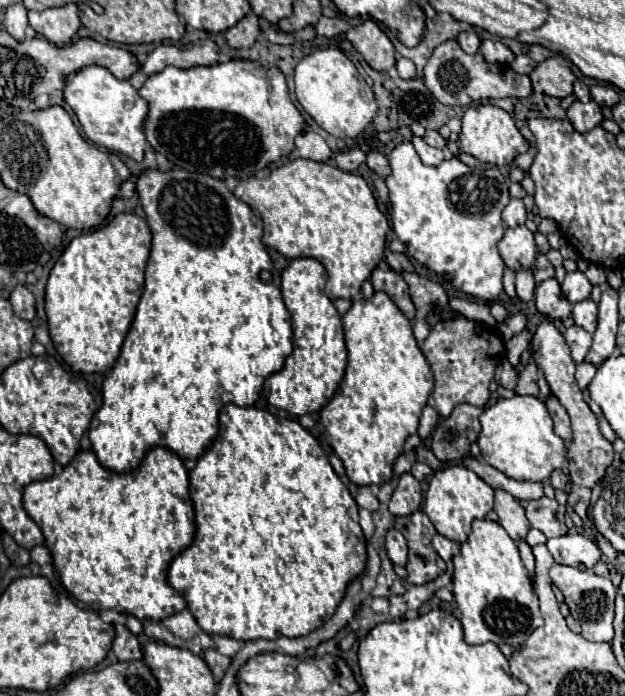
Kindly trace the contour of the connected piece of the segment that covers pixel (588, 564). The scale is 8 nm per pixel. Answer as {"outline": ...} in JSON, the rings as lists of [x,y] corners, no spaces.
{"outline":[[[568,533],[562,537],[548,539],[546,545],[556,563],[570,565],[580,571],[592,569],[602,557],[602,551],[598,549],[598,545],[580,533]]]}

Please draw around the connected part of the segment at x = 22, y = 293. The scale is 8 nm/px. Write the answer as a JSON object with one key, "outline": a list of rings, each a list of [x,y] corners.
{"outline":[[[16,285],[10,293],[10,303],[14,307],[14,313],[20,319],[28,319],[32,321],[36,309],[34,309],[34,295],[24,287],[24,285]]]}

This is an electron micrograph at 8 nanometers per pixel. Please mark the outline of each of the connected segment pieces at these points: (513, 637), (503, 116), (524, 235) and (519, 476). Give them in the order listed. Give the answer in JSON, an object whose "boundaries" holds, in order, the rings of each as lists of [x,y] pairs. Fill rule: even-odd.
{"boundaries":[[[[490,519],[474,521],[470,537],[460,545],[460,553],[454,555],[452,563],[452,593],[460,611],[466,643],[478,645],[492,641],[496,645],[508,643],[518,649],[528,635],[544,623],[530,573],[520,559],[516,543],[508,537],[500,523]]],[[[478,105],[478,107],[466,109],[462,115],[462,131],[460,131],[458,141],[464,153],[476,157],[482,163],[490,163],[498,167],[512,165],[516,155],[528,151],[528,143],[516,129],[512,117],[504,109],[494,107],[494,105]]],[[[528,227],[506,229],[506,235],[498,243],[498,249],[500,257],[504,259],[510,271],[514,273],[520,269],[534,271],[534,259],[538,257],[538,249],[534,243],[534,235]]],[[[514,395],[510,399],[498,399],[494,405],[486,407],[480,415],[482,431],[478,437],[478,447],[482,459],[494,469],[516,481],[546,481],[552,471],[560,469],[568,473],[568,457],[564,439],[554,433],[552,417],[542,399],[530,395]]]]}

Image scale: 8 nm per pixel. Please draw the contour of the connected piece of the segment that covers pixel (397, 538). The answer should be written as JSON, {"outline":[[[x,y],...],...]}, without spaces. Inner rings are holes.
{"outline":[[[390,529],[386,533],[386,551],[388,551],[388,557],[392,559],[392,563],[406,565],[406,557],[408,557],[406,539],[398,529]]]}

